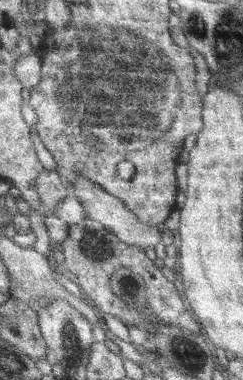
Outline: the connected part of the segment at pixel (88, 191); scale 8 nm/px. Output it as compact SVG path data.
M77 176L77 180L70 184L71 194L79 198L84 205L85 212L92 220L97 220L110 229L118 238L132 246L140 248L150 248L156 246L162 240L162 234L157 227L144 224L127 206L125 201L120 200L117 196L111 195L102 188L100 184L86 178L85 176Z

